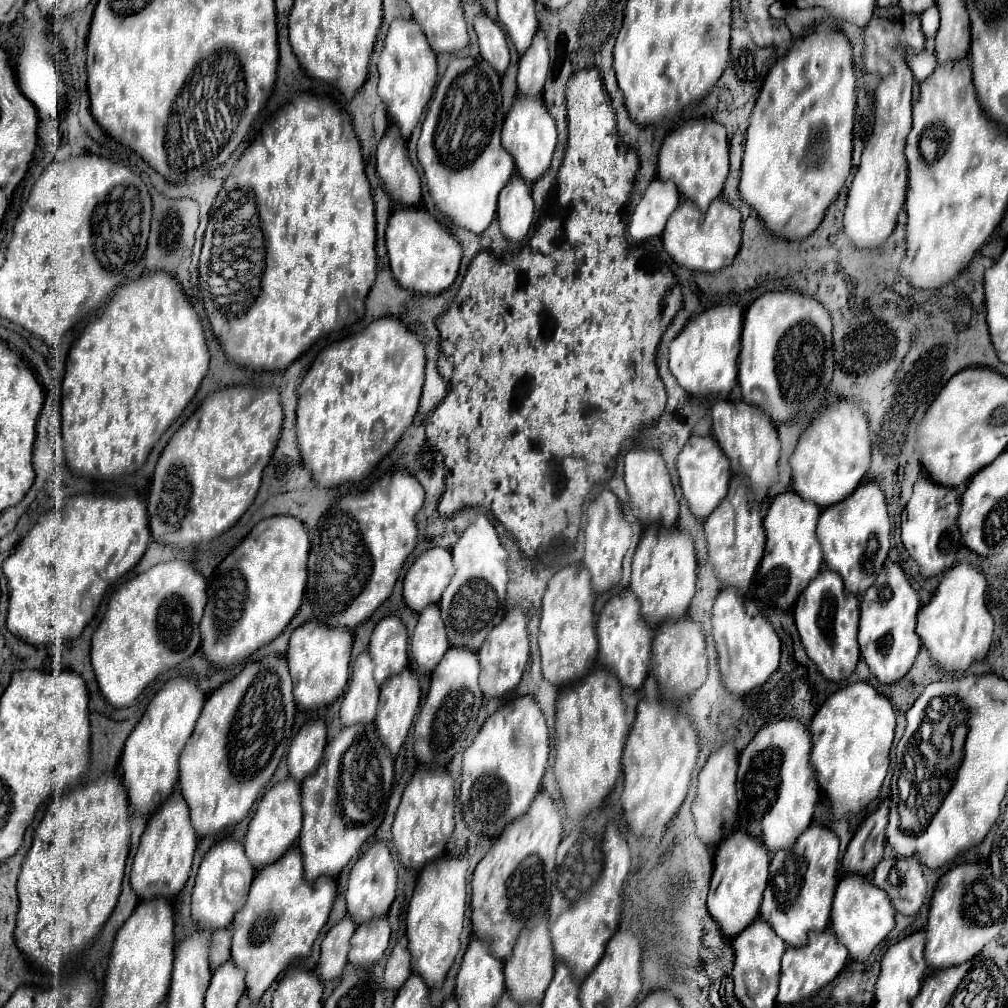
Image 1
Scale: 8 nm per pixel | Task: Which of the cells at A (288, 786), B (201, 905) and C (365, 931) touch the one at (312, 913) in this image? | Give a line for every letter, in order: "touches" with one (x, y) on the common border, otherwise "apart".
A: touches (277, 859)
B: touches (245, 898)
C: apart

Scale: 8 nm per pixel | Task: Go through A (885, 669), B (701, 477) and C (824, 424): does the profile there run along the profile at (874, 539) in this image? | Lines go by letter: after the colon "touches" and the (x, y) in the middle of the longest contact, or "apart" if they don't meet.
A: touches (875, 577)
B: apart
C: touches (845, 497)

